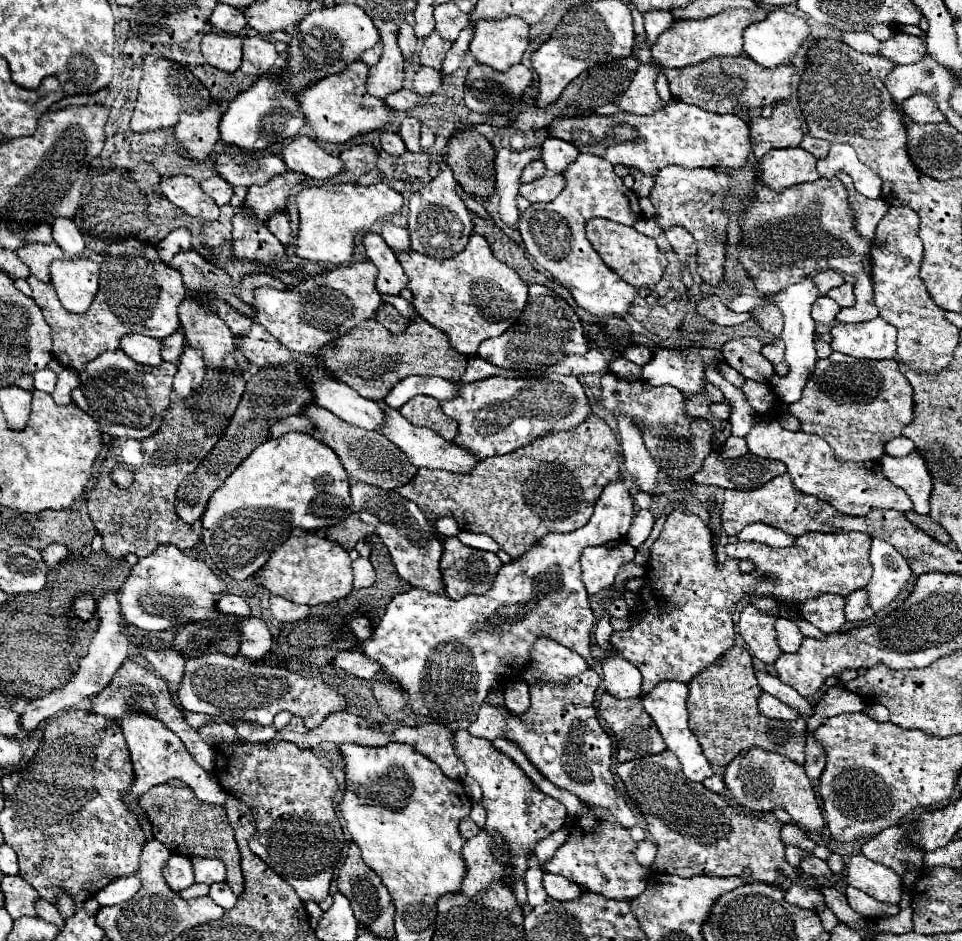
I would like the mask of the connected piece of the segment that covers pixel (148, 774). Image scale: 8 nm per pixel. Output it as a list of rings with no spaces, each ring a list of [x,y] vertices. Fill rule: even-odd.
[[[128,713],[128,715],[122,717],[122,725],[120,727],[122,727],[122,733],[126,737],[130,759],[132,759],[132,767],[134,767],[134,783],[122,795],[122,801],[128,803],[132,813],[136,813],[146,839],[152,837],[152,831],[150,831],[150,823],[144,817],[144,811],[138,805],[138,799],[140,799],[140,795],[144,795],[154,785],[168,783],[172,779],[180,779],[196,793],[196,797],[200,801],[214,803],[214,805],[224,805],[226,791],[222,791],[222,787],[214,779],[210,779],[206,775],[206,771],[188,755],[188,751],[184,749],[184,743],[180,741],[180,737],[176,737],[174,733],[168,733],[168,729],[160,721],[156,721],[150,715],[144,715],[144,713]]]

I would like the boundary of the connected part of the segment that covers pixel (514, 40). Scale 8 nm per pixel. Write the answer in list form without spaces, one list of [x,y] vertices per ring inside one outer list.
[[[520,17],[476,21],[470,53],[478,63],[496,71],[508,71],[520,63],[528,47],[528,23]]]

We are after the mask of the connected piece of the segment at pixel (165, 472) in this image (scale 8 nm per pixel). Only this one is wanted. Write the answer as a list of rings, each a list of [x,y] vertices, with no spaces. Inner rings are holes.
[[[240,367],[210,369],[202,381],[202,387],[196,389],[192,397],[186,397],[184,401],[174,399],[170,403],[170,407],[164,411],[162,425],[154,435],[146,439],[120,437],[110,441],[96,485],[86,497],[88,515],[96,531],[104,537],[104,551],[110,557],[122,559],[128,553],[144,557],[154,553],[154,549],[160,545],[176,545],[178,549],[194,551],[200,535],[192,531],[192,525],[184,523],[176,515],[176,489],[222,437],[240,403],[244,385],[244,373]],[[116,465],[126,465],[134,473],[134,483],[128,489],[120,489],[110,481],[110,471]]]

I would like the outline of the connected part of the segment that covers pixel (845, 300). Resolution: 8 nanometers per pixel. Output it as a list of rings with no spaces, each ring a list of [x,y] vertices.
[[[844,283],[844,285],[836,287],[836,289],[832,289],[832,291],[828,293],[828,297],[830,297],[830,299],[834,299],[840,307],[852,307],[852,305],[856,303],[852,283]]]

